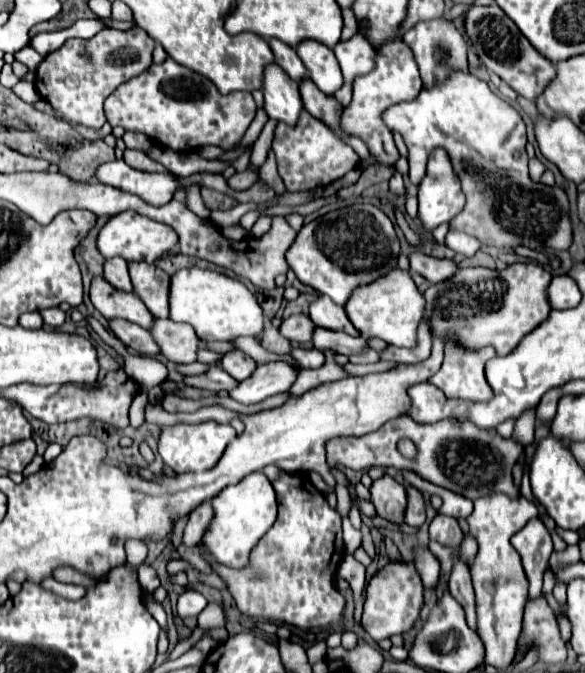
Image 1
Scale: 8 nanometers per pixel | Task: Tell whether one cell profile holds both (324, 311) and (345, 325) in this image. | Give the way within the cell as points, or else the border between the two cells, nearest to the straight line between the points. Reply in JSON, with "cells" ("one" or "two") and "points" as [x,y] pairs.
{"cells":"one","points":[[334,320]]}

